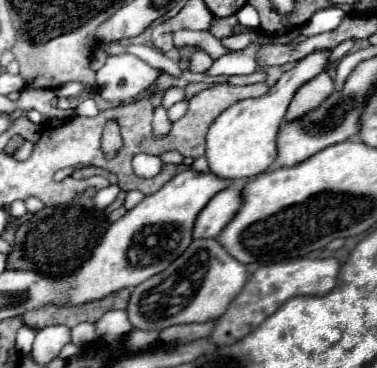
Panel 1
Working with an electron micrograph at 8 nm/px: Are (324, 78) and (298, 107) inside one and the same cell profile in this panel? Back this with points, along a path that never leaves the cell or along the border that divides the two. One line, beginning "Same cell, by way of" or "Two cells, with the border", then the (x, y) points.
Same cell, by way of (311, 93)

